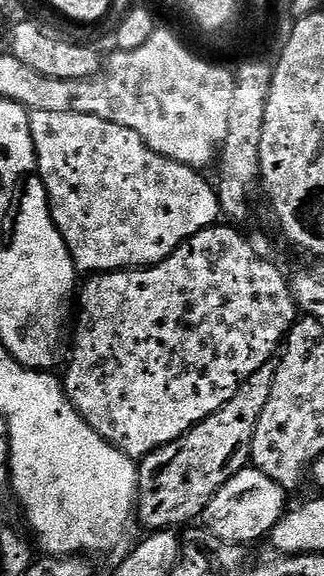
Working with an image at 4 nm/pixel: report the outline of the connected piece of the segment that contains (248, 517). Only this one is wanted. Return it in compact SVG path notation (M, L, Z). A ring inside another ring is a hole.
M250 465L235 473L235 477L231 477L231 481L227 481L227 485L223 485L215 497L211 497L203 512L204 526L215 538L222 539L225 543L250 545L249 543L264 535L266 538L272 532L273 526L287 510L285 499L287 493L278 483Z

